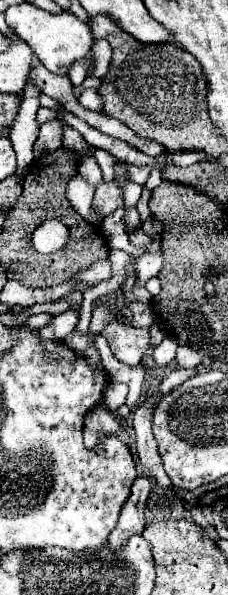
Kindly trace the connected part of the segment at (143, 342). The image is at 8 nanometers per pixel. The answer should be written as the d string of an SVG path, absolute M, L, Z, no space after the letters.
M112 320L102 330L102 336L120 362L142 362L150 342L150 328L122 326L118 320Z

